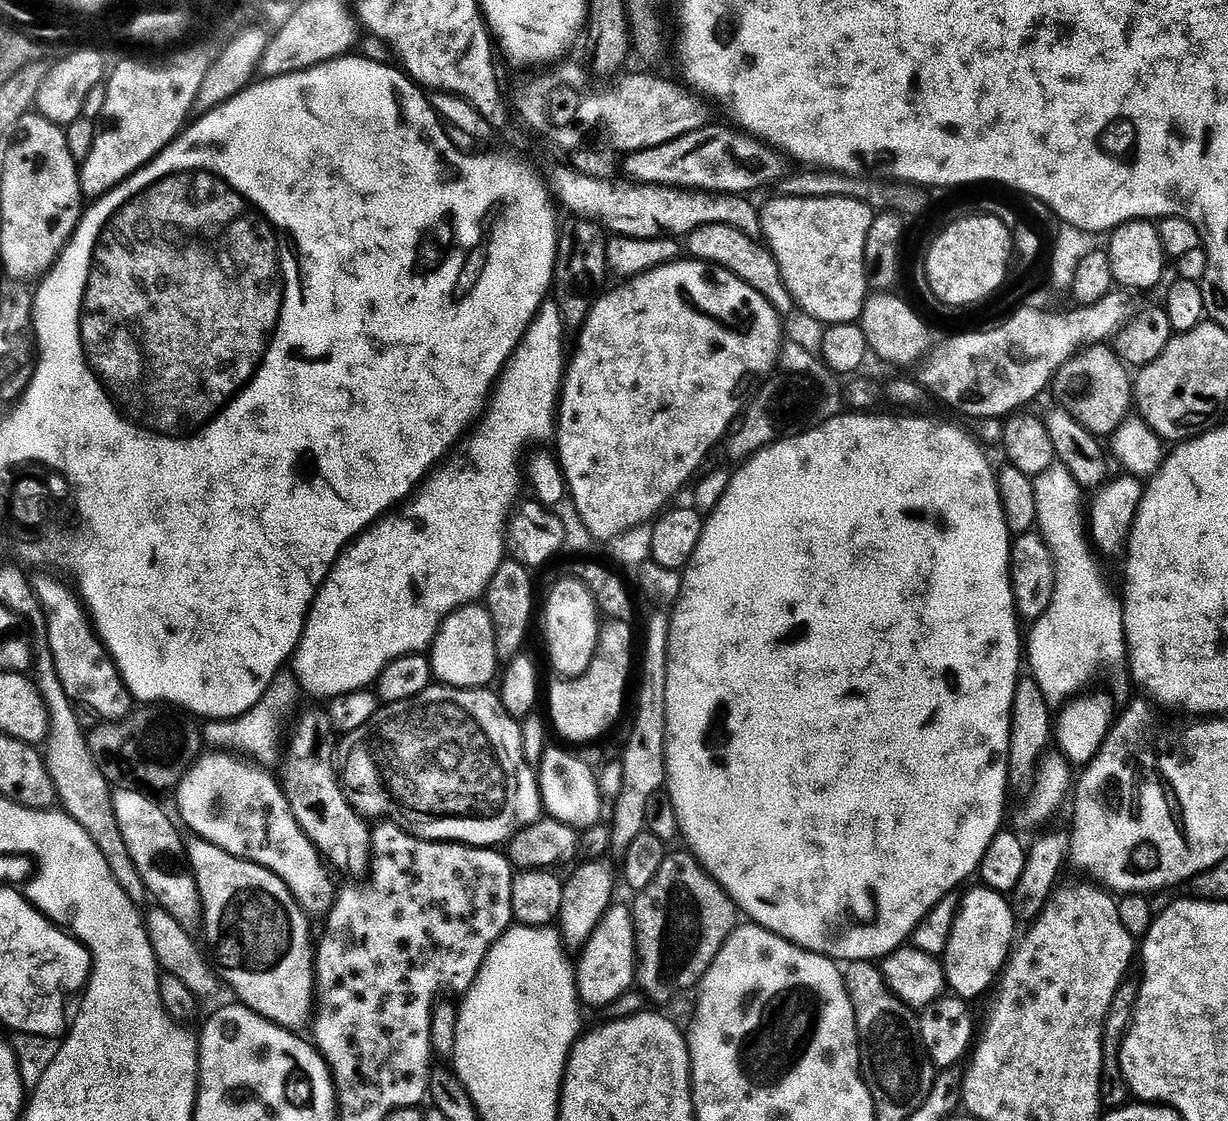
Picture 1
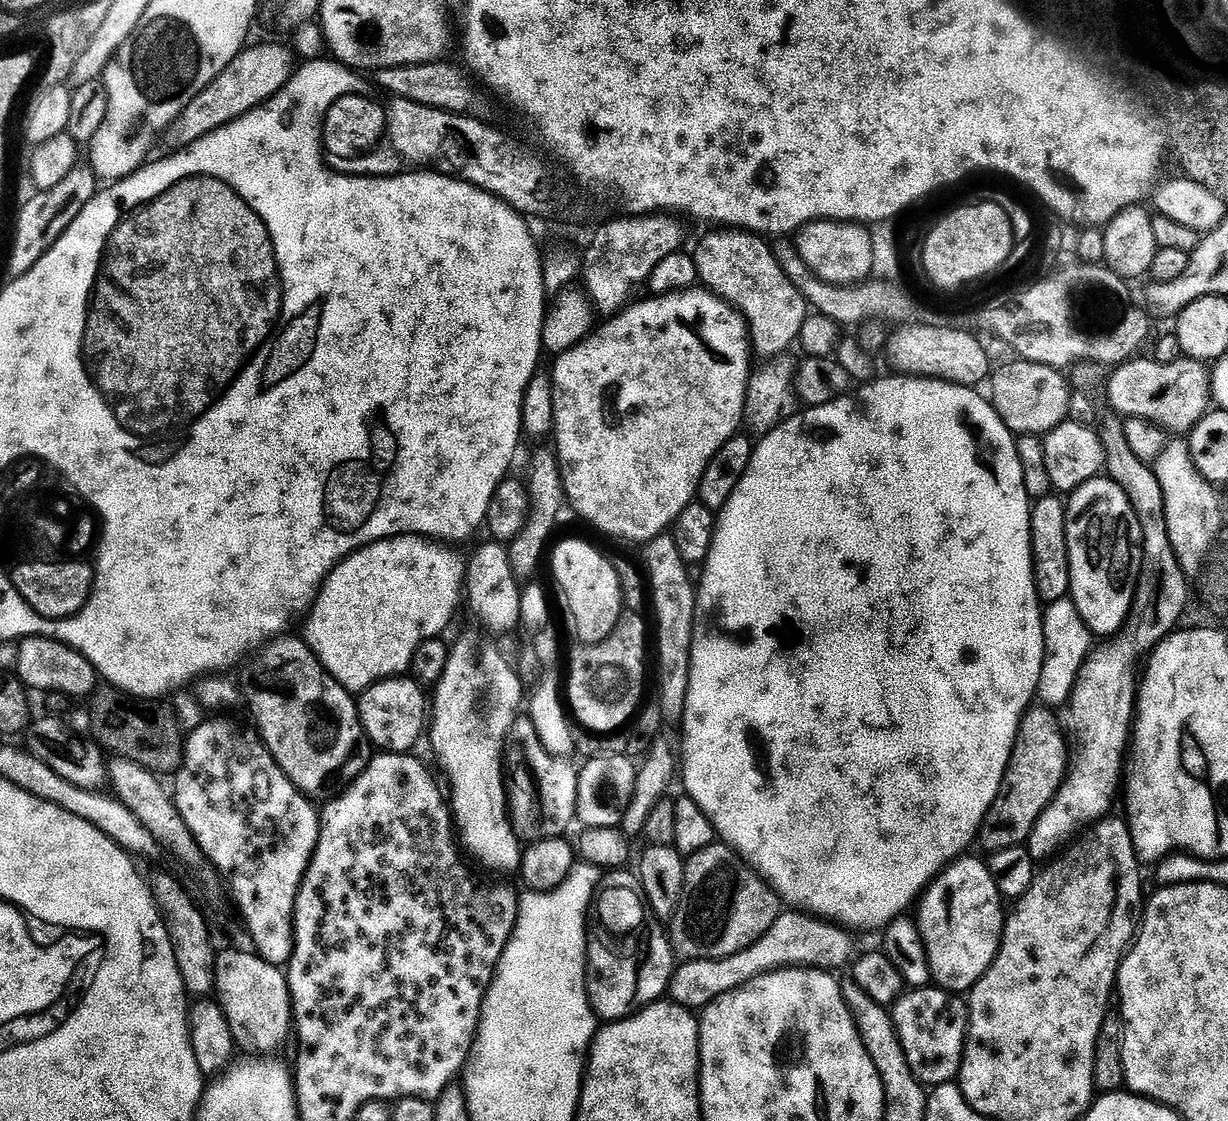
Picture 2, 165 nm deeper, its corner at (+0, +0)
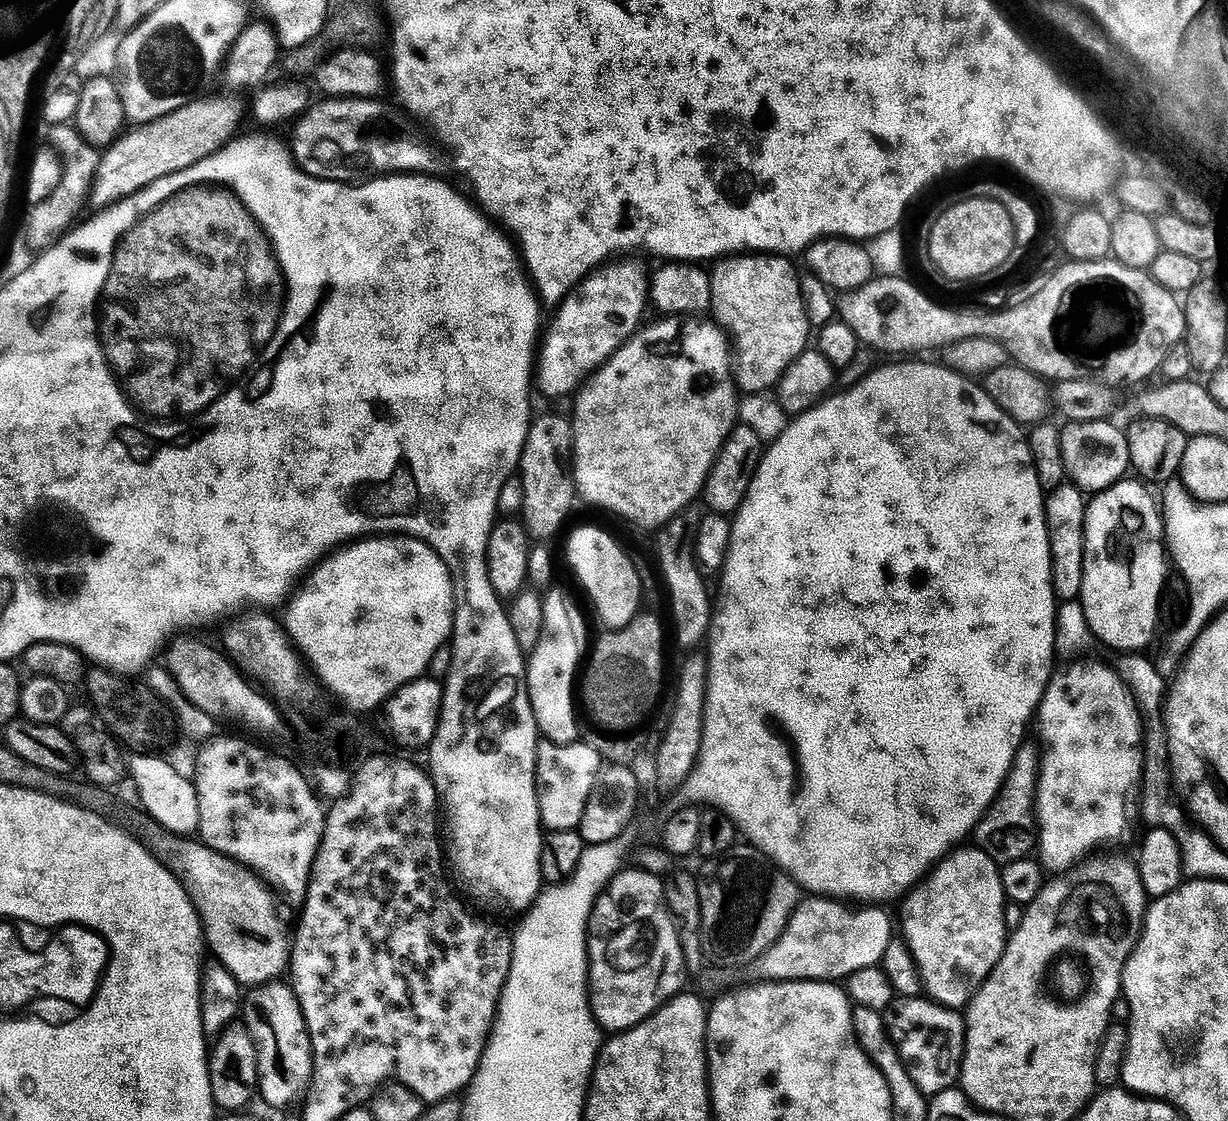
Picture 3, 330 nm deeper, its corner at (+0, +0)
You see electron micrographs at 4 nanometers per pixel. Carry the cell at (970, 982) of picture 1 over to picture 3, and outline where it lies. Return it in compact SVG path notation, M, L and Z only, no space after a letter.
M964 846L945 856L903 897L904 909L900 912L900 920L898 916L899 927L900 924L904 927L902 940L912 956L923 991L945 1008L963 1009L984 985L984 979L992 973L1004 952L1010 935L1010 924L1004 921L1006 897L1000 877L1001 871L1001 865L995 864L979 848Z

